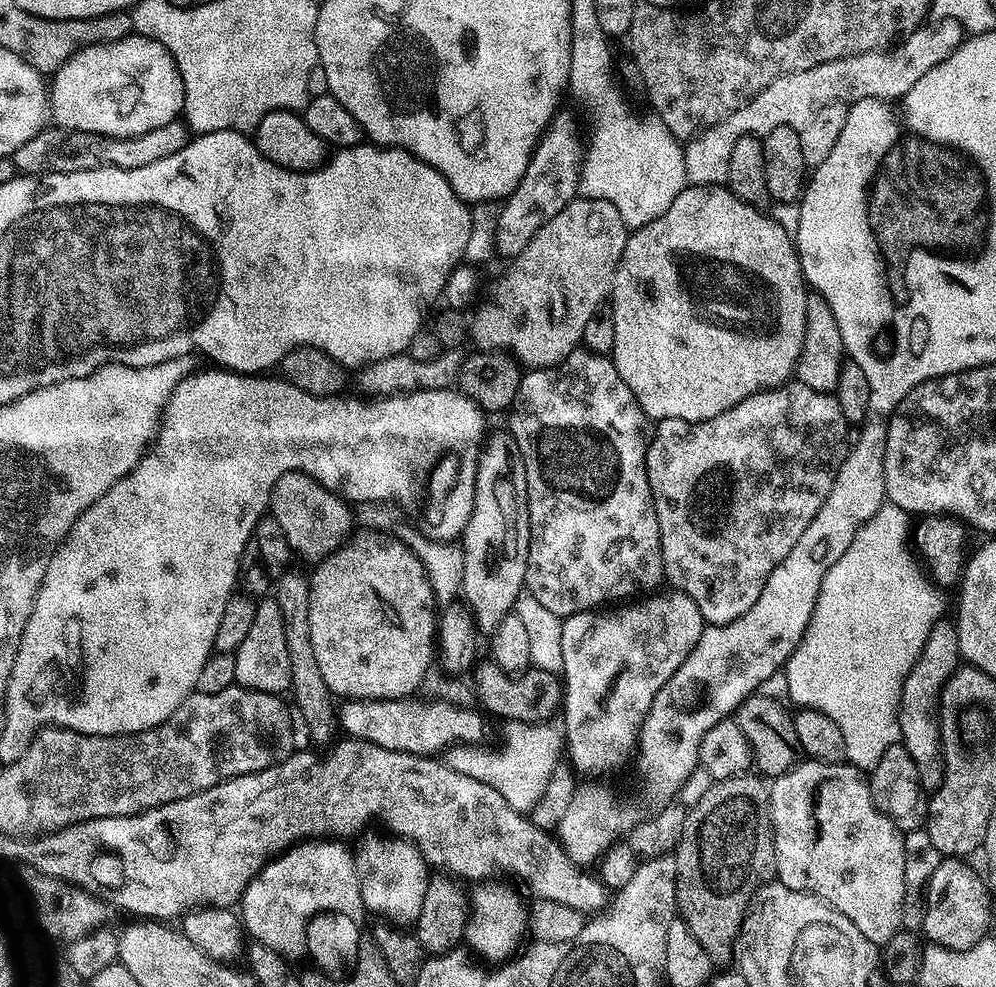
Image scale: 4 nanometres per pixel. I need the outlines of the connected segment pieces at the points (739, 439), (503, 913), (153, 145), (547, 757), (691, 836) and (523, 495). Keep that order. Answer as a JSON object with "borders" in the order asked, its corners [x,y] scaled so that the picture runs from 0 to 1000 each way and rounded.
{"borders":[[[[792,387],[783,390],[782,393],[759,397],[753,403],[741,407],[741,411],[712,426],[702,426],[699,430],[694,430],[692,426],[665,426],[658,433],[659,439],[656,442],[654,439],[651,446],[651,459],[647,471],[651,477],[655,516],[659,518],[661,525],[663,556],[670,591],[678,599],[692,604],[712,633],[732,632],[737,630],[737,626],[745,626],[745,622],[749,622],[749,618],[753,618],[753,614],[761,610],[761,602],[765,602],[765,594],[769,594],[769,586],[773,586],[777,573],[781,573],[781,569],[785,569],[785,565],[789,565],[789,561],[797,557],[797,549],[805,545],[805,537],[813,533],[817,521],[821,521],[825,509],[829,509],[829,501],[833,501],[835,495],[837,476],[847,467],[853,453],[851,425],[845,419],[845,411],[839,406],[836,398],[813,395],[813,391],[808,389]]],[[[479,895],[475,899],[478,901],[472,904],[472,923],[466,941],[466,952],[484,972],[506,975],[517,970],[527,955],[526,944],[528,948],[532,940],[532,924],[528,916],[526,920],[525,910],[512,897],[488,895]]],[[[184,121],[167,124],[167,128],[158,128],[131,140],[103,138],[93,134],[73,134],[59,128],[45,128],[26,148],[18,148],[12,157],[16,173],[20,176],[43,176],[45,174],[81,174],[95,170],[117,170],[118,172],[139,172],[139,168],[151,168],[171,156],[179,156],[191,141],[191,131]]],[[[511,729],[502,742],[502,758],[474,758],[478,756],[454,756],[449,759],[448,773],[468,784],[496,796],[516,821],[533,824],[546,806],[549,794],[553,792],[556,778],[564,770],[568,758],[566,743],[557,733],[523,734],[520,729]]],[[[748,784],[745,786],[734,786],[728,790],[720,790],[716,792],[709,804],[702,810],[701,815],[690,820],[687,828],[687,836],[685,837],[685,845],[683,851],[679,855],[679,923],[682,931],[689,934],[689,938],[697,946],[697,950],[701,950],[701,954],[705,958],[705,963],[709,963],[709,967],[715,973],[716,978],[727,979],[731,972],[736,972],[737,961],[739,958],[739,950],[743,947],[743,939],[747,937],[747,933],[753,923],[753,917],[756,915],[757,909],[762,905],[763,901],[768,899],[779,887],[779,866],[777,865],[777,853],[775,852],[775,828],[771,826],[771,803],[772,795],[762,785]]],[[[503,436],[492,442],[481,455],[476,517],[464,544],[464,604],[474,617],[482,638],[498,636],[500,630],[515,619],[517,607],[528,596],[526,587],[530,572],[530,493],[526,469],[513,438]]]]}

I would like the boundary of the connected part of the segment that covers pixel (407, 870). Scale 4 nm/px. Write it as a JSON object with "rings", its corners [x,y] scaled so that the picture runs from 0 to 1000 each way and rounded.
{"rings":[[[401,849],[390,851],[369,851],[362,857],[361,863],[356,864],[357,884],[361,891],[361,905],[366,921],[378,928],[383,928],[383,933],[394,938],[417,937],[420,926],[424,926],[424,913],[428,911],[428,898],[432,891],[432,877],[426,872],[426,867],[418,860],[416,855]]]}

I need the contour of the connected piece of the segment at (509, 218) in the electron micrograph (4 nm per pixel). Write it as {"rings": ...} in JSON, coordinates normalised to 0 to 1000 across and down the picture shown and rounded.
{"rings":[[[566,116],[559,117],[551,126],[542,143],[538,145],[538,153],[534,155],[528,168],[528,176],[520,184],[520,188],[505,204],[502,219],[497,220],[498,241],[496,251],[509,261],[517,261],[528,253],[532,241],[544,230],[564,209],[579,202],[582,184],[582,168],[584,165],[584,144],[578,140],[572,123]]]}

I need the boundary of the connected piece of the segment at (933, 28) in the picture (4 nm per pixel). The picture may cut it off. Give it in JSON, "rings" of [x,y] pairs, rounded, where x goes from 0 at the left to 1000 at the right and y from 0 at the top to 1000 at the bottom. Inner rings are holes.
{"rings":[[[940,18],[935,22],[929,22],[912,33],[895,51],[825,63],[808,73],[789,75],[773,83],[773,87],[766,89],[750,105],[706,131],[686,147],[691,186],[726,187],[731,181],[733,152],[737,152],[737,144],[741,144],[741,140],[746,138],[754,136],[766,139],[767,135],[781,128],[793,128],[802,132],[830,105],[858,103],[869,99],[903,102],[912,94],[914,87],[918,87],[918,83],[922,83],[926,75],[930,75],[930,71],[938,71],[938,67],[942,67],[942,63],[946,63],[969,40],[967,26],[958,18]]]}

